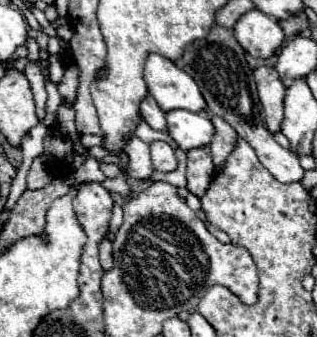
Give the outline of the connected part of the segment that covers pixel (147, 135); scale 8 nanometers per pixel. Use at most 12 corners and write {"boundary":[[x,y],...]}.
{"boundary":[[142,121],[135,127],[135,136],[146,143],[165,141],[175,147],[165,131],[153,131]]}

